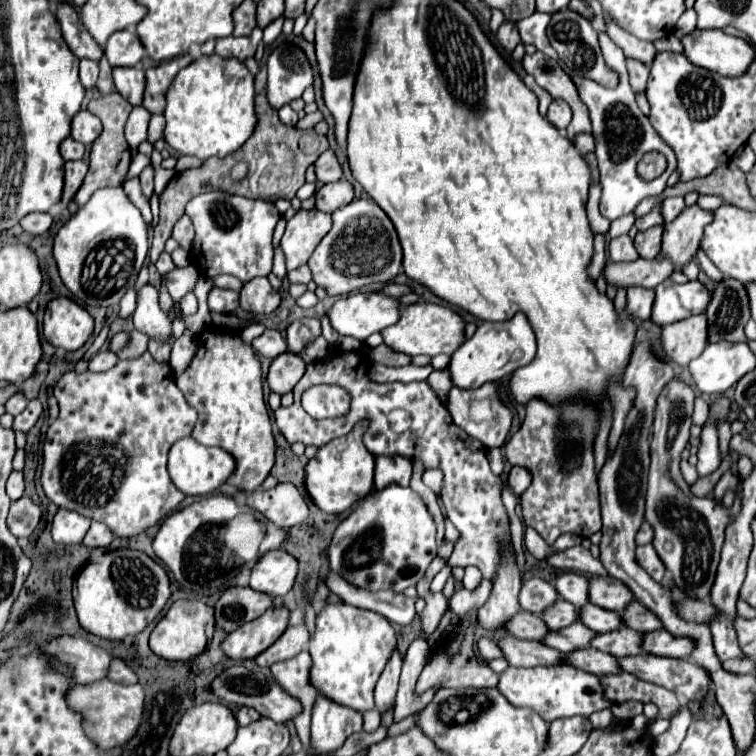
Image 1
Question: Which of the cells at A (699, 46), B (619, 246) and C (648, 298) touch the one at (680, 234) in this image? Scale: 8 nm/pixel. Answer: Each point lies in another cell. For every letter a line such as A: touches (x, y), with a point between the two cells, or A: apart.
A: apart
B: apart
C: apart

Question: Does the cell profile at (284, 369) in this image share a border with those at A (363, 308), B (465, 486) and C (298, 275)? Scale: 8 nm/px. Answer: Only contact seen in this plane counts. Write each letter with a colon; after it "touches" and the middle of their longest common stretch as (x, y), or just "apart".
A: apart
B: touches (299, 379)
C: apart

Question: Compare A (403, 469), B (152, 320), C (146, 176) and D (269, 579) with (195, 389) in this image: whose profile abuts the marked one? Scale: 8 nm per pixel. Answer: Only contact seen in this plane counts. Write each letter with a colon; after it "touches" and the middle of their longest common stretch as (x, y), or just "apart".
A: apart
B: apart
C: apart
D: apart

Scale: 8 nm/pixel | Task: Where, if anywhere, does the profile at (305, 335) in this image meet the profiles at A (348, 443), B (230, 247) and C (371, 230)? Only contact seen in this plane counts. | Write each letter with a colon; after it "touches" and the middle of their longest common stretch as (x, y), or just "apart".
A: apart
B: apart
C: apart

